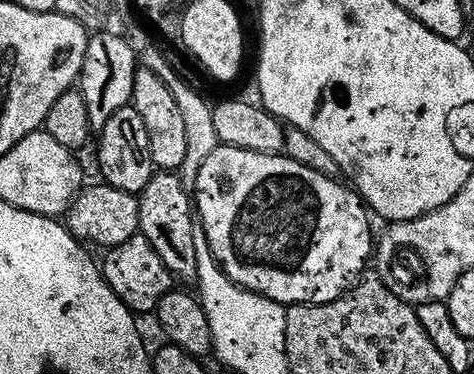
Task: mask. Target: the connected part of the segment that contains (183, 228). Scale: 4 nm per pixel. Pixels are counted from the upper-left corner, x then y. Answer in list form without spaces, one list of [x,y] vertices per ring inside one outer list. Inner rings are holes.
[[[164,169],[154,174],[139,199],[141,209],[140,234],[144,235],[165,263],[177,275],[189,275],[198,266],[195,234],[195,203],[190,188],[183,184],[182,176]]]

